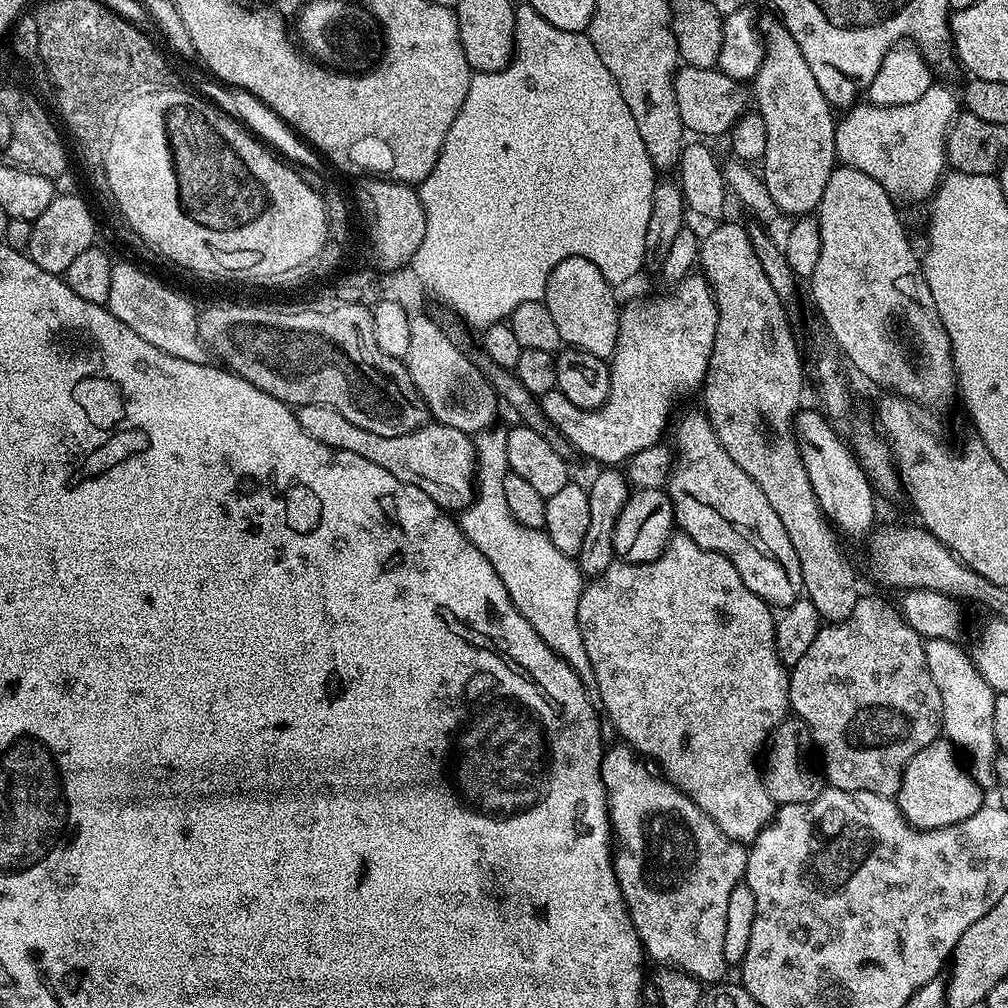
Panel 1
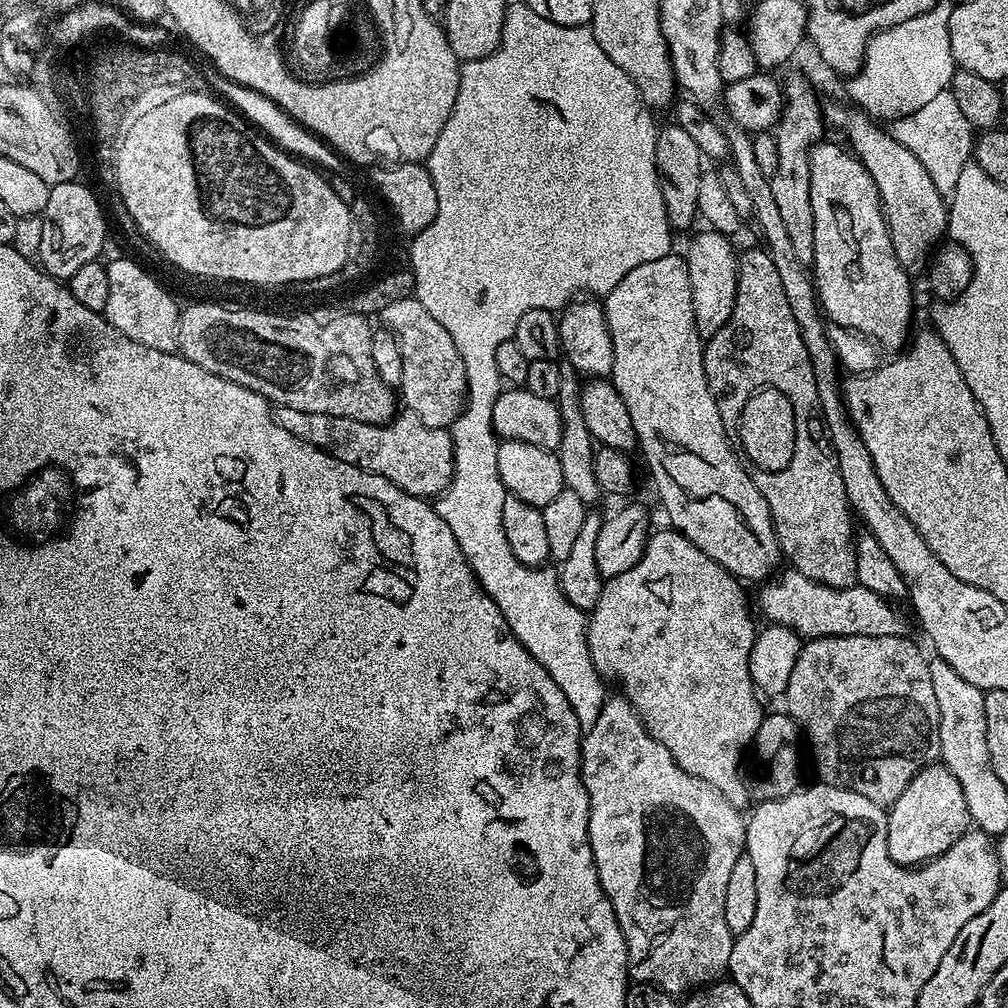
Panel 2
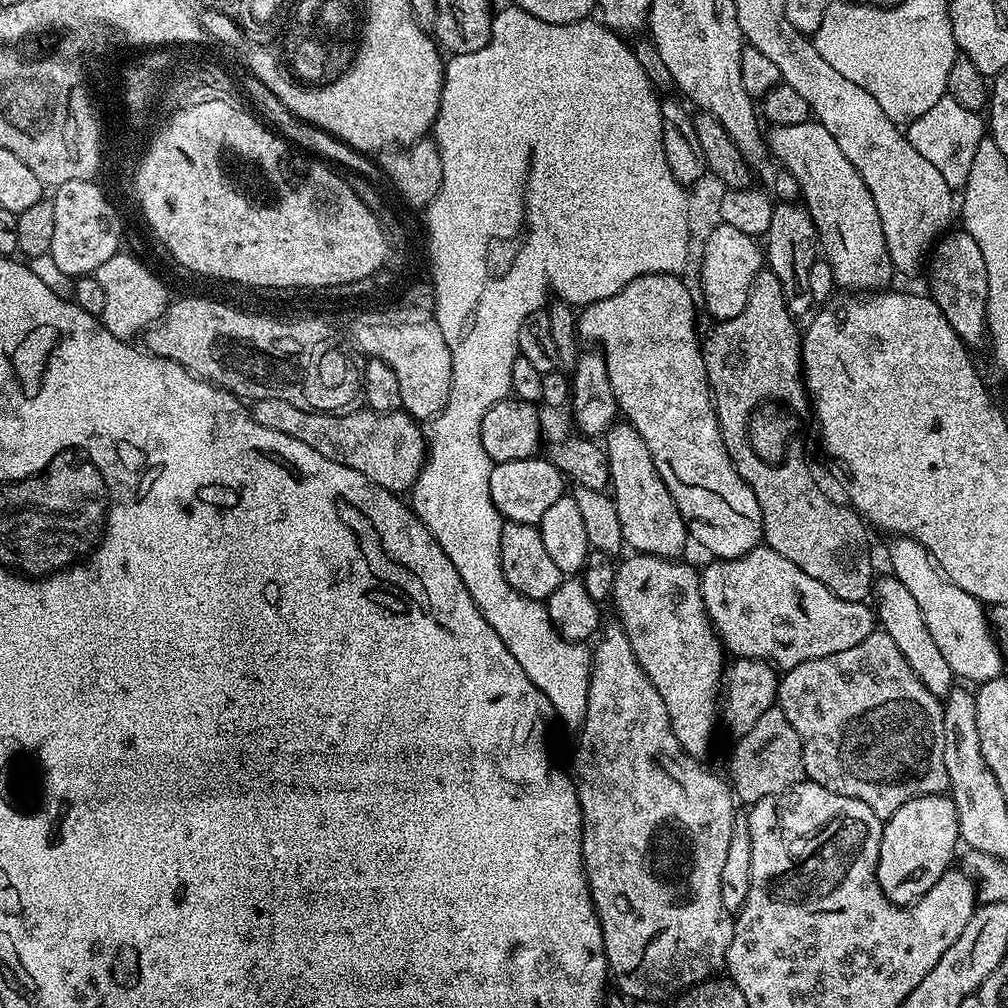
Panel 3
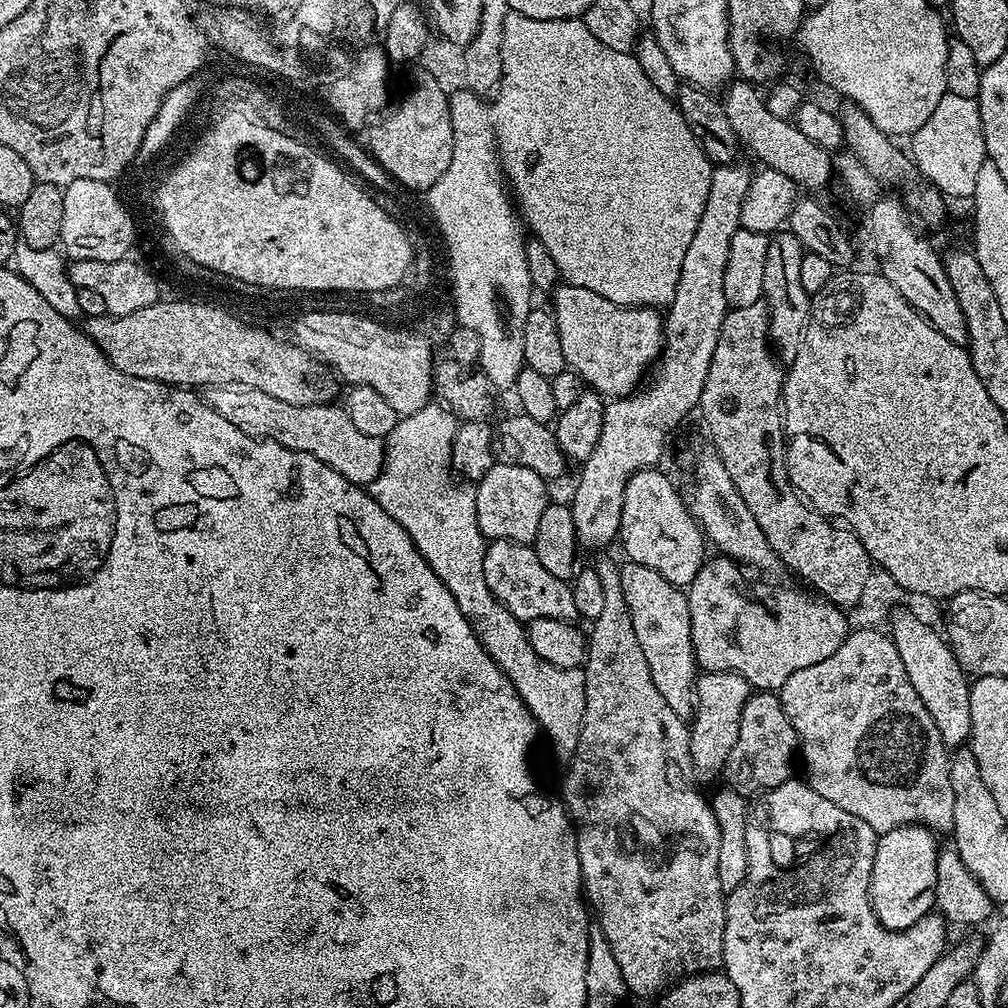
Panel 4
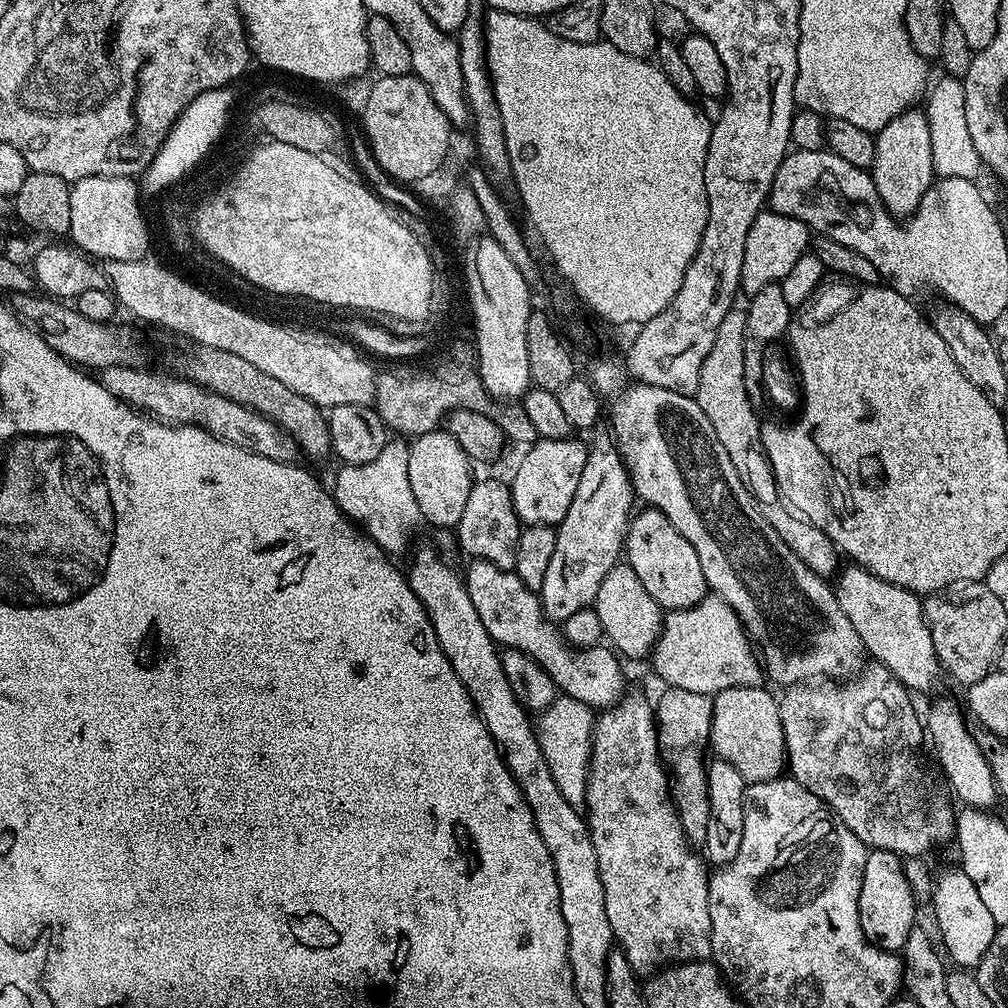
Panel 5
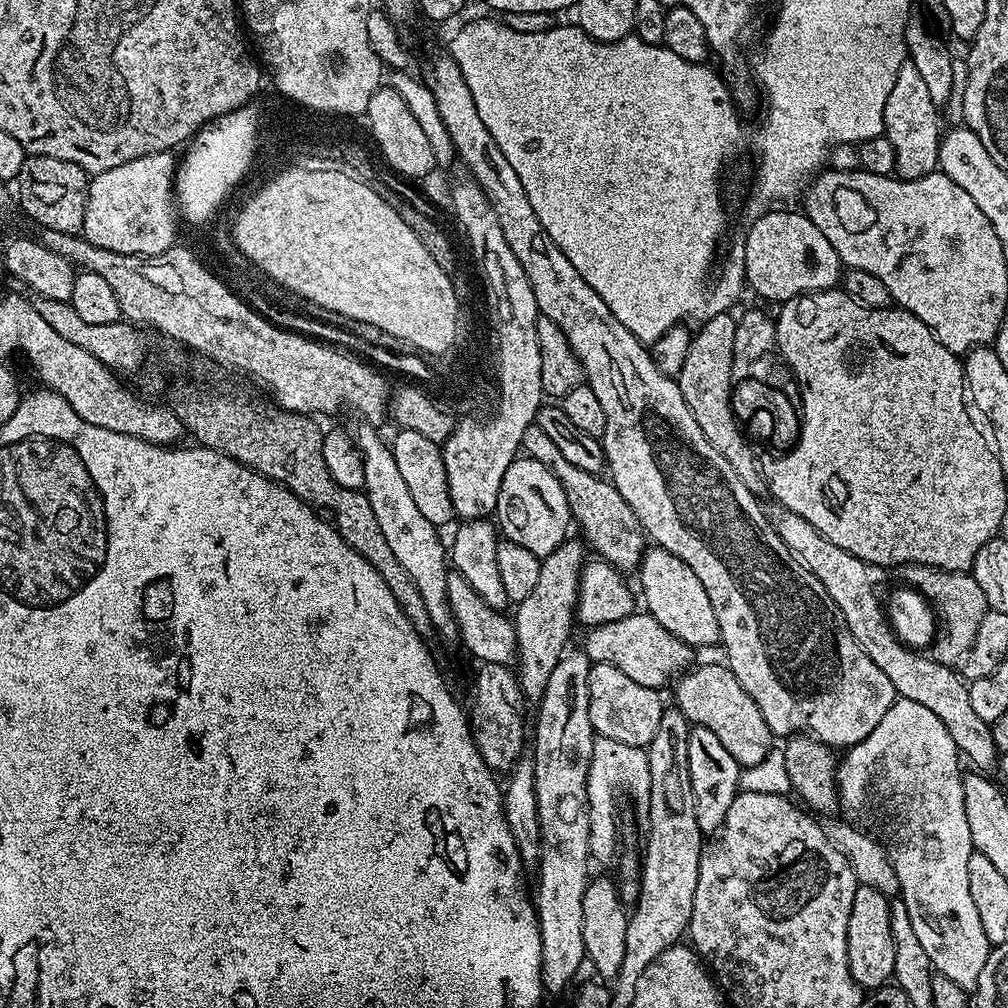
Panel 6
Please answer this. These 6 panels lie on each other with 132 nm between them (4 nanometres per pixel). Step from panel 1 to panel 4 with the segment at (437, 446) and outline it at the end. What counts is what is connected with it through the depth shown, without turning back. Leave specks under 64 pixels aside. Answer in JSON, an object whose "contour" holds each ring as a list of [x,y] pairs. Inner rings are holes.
{"contour":[[[241,384],[211,385],[207,389],[206,399],[211,408],[218,410],[226,422],[234,422],[238,430],[259,440],[273,440],[295,452],[310,454],[355,484],[371,486],[374,478],[378,478],[384,469],[385,441],[379,436],[362,434],[362,430],[350,422],[347,408],[339,403],[290,406],[290,402],[282,402],[263,390]]]}

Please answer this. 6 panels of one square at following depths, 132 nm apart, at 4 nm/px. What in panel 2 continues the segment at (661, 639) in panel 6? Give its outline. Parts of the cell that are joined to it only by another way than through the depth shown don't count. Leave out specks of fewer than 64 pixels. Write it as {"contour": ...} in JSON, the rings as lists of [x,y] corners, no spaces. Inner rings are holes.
{"contour":[[[788,566],[777,571],[771,578],[763,581],[760,588],[760,612],[765,621],[792,628],[801,638],[817,640],[823,636],[899,636],[907,637],[908,620],[896,609],[897,605],[883,596],[874,594],[874,590],[866,590],[859,586],[851,588],[830,588],[825,584],[806,578],[806,574],[797,572]]]}

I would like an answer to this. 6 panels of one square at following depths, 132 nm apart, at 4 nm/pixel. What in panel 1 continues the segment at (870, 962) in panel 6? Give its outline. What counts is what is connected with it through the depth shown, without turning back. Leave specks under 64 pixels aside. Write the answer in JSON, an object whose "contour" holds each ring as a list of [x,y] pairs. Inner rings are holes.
{"contour":[[[947,739],[930,742],[906,766],[902,774],[902,786],[894,799],[900,805],[900,813],[913,828],[945,828],[970,818],[985,807],[985,789],[972,777],[967,767],[960,765],[957,749]]]}

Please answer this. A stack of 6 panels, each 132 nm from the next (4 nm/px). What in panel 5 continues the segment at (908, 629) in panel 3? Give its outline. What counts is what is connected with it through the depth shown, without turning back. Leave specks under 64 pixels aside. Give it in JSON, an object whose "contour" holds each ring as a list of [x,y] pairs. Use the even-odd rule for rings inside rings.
{"contour":[[[952,700],[934,701],[928,716],[926,712],[926,736],[930,741],[930,748],[932,744],[933,750],[936,751],[936,760],[940,763],[941,768],[939,771],[942,776],[942,771],[944,771],[943,779],[946,781],[951,795],[959,803],[961,800],[961,805],[969,808],[992,810],[995,809],[995,804],[998,804],[996,783],[990,766],[978,746],[976,736],[968,733],[969,721],[966,719],[965,709],[961,705],[960,708]]]}

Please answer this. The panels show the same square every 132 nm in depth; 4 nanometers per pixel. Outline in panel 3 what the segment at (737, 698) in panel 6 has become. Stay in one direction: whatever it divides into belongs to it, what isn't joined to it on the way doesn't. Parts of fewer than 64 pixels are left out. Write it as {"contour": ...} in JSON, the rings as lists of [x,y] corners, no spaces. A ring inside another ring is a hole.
{"contour":[[[778,706],[766,710],[766,714],[762,714],[762,718],[754,722],[752,729],[735,743],[732,761],[728,764],[727,779],[739,803],[741,800],[745,806],[751,806],[762,798],[780,796],[805,779],[804,743],[798,730],[790,726],[786,714]]]}

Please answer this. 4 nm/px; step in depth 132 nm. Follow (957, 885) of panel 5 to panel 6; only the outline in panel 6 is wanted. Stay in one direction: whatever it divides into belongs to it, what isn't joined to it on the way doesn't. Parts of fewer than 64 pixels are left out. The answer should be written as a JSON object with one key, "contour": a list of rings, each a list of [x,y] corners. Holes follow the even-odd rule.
{"contour":[[[899,697],[886,714],[882,714],[882,722],[862,738],[862,742],[853,744],[843,755],[842,761],[836,769],[836,782],[838,785],[838,804],[841,809],[845,808],[852,816],[865,816],[868,820],[877,820],[880,823],[879,835],[882,843],[888,852],[888,860],[892,863],[894,872],[897,874],[899,884],[899,899],[904,901],[906,910],[910,910],[910,923],[914,926],[914,935],[918,937],[918,942],[922,942],[922,947],[926,949],[926,958],[930,958],[933,969],[939,975],[950,978],[950,982],[958,982],[962,990],[966,993],[975,993],[978,986],[978,974],[982,974],[982,966],[986,966],[986,958],[990,951],[990,945],[986,938],[986,930],[982,928],[982,917],[978,914],[978,906],[974,906],[974,898],[970,894],[970,874],[966,866],[970,866],[970,858],[973,854],[972,839],[970,838],[970,822],[966,822],[966,802],[962,798],[962,786],[964,776],[960,772],[961,753],[956,751],[954,738],[950,738],[950,730],[931,710],[926,710],[922,702],[910,702],[910,698]]]}

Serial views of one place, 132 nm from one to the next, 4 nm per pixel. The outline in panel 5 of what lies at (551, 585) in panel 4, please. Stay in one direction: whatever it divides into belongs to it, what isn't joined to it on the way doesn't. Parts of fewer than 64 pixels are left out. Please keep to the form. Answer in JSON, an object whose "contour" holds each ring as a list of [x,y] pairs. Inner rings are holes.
{"contour":[[[473,559],[469,564],[472,565],[466,571],[466,583],[470,602],[474,602],[482,626],[486,626],[490,638],[497,645],[525,652],[534,658],[544,667],[546,674],[550,674],[563,695],[586,702],[594,710],[611,708],[620,701],[626,692],[624,672],[620,669],[617,653],[611,647],[577,648],[569,644],[563,631],[546,619],[539,595],[528,588],[515,571],[499,568],[494,566],[494,562],[485,560]]]}

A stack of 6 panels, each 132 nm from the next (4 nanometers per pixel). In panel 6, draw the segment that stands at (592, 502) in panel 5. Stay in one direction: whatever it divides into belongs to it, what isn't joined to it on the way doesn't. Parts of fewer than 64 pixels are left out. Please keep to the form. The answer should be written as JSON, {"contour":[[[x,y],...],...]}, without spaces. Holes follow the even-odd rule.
{"contour":[[[566,538],[559,544],[549,556],[543,557],[540,562],[540,573],[538,582],[534,586],[534,591],[528,597],[522,598],[516,605],[516,646],[518,649],[518,679],[520,689],[524,691],[524,698],[529,702],[539,702],[546,690],[546,684],[550,682],[550,674],[554,671],[554,666],[564,657],[566,649],[569,647],[568,639],[572,636],[572,623],[577,623],[576,603],[580,593],[580,573],[583,572],[586,563],[586,548],[573,538]]]}

